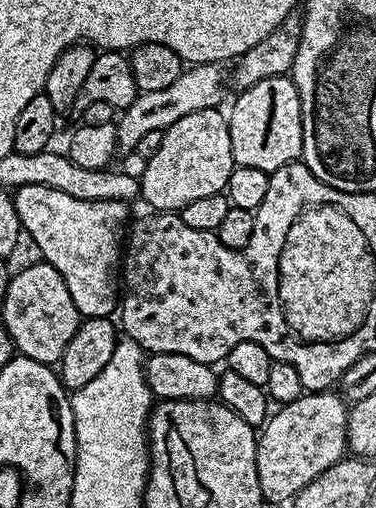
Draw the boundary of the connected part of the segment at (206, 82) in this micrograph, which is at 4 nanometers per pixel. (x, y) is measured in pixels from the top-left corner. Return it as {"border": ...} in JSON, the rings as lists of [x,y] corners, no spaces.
{"border":[[[218,63],[188,65],[172,85],[154,92],[139,92],[134,102],[123,108],[115,120],[117,148],[124,153],[134,151],[144,134],[163,132],[174,125],[174,121],[186,117],[186,113],[198,113],[198,109],[211,107],[219,108],[224,99],[224,69]]]}

